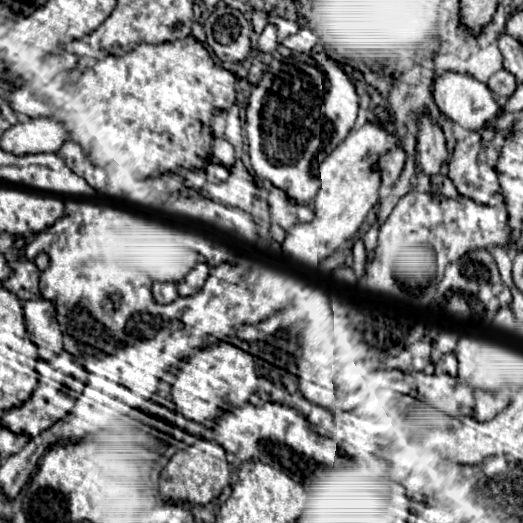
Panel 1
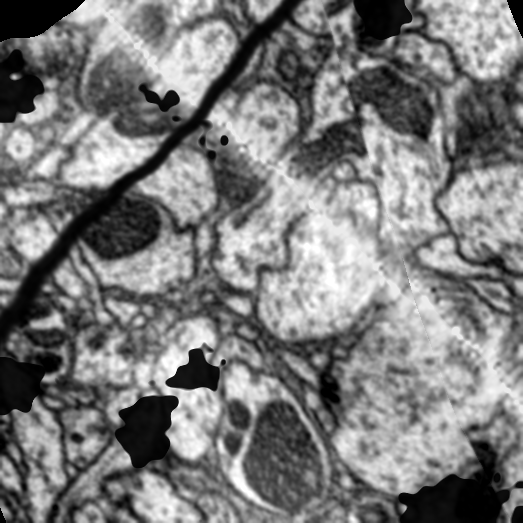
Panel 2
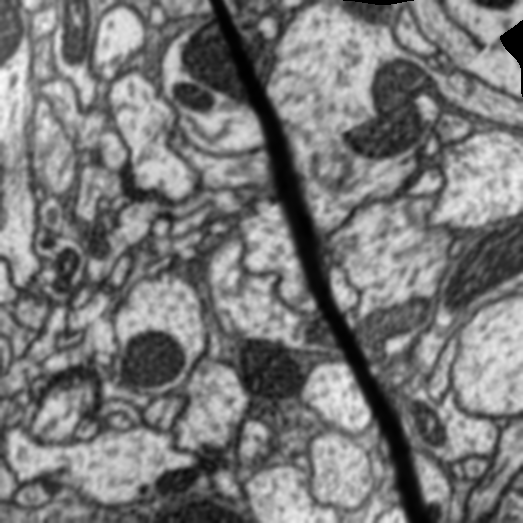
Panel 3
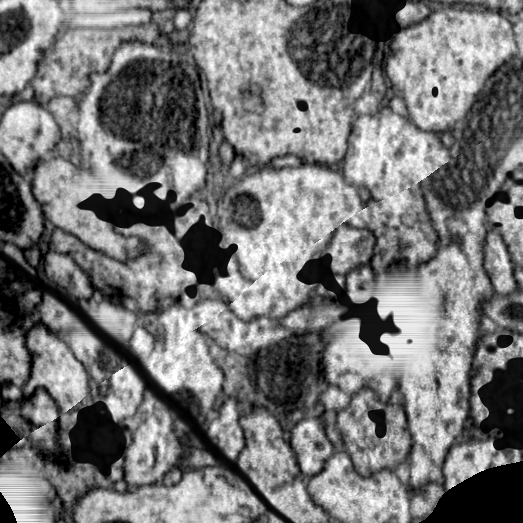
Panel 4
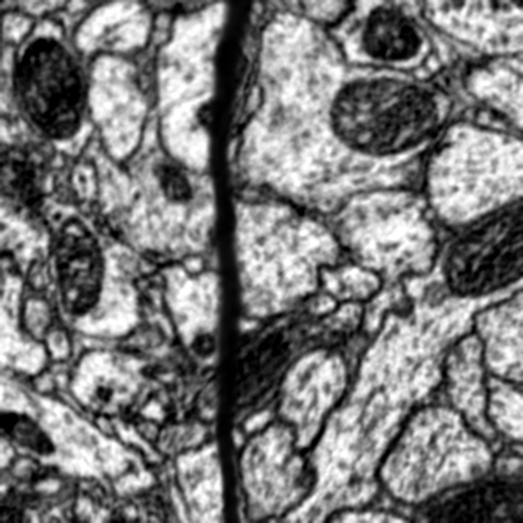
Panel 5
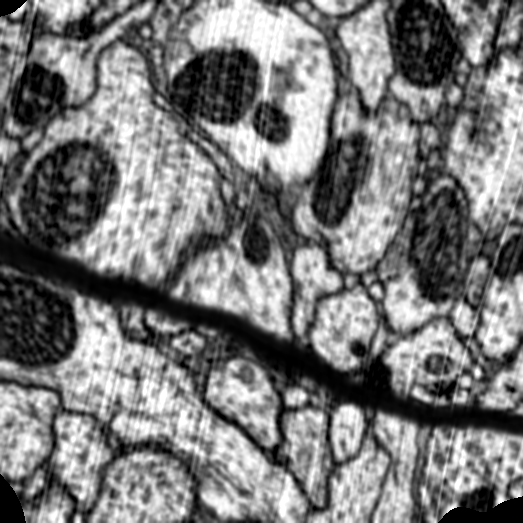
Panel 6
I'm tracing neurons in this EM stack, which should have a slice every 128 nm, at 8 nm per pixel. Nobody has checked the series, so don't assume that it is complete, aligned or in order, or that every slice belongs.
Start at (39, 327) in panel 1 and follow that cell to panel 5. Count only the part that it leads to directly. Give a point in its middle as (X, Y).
(463, 372)

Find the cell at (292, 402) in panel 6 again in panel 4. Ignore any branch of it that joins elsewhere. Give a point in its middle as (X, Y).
(309, 442)

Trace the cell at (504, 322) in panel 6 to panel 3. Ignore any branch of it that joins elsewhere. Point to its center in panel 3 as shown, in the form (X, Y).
(0, 45)

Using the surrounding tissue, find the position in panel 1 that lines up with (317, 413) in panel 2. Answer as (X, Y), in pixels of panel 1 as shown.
(237, 141)

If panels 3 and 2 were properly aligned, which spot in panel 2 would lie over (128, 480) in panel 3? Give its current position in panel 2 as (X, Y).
(85, 150)

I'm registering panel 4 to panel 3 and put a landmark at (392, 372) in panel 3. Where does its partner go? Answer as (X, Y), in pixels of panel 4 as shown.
(440, 280)

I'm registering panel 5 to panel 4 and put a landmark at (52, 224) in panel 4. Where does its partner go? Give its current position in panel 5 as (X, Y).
(95, 133)

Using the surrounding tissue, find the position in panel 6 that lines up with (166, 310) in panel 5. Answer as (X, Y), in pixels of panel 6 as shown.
(380, 310)

